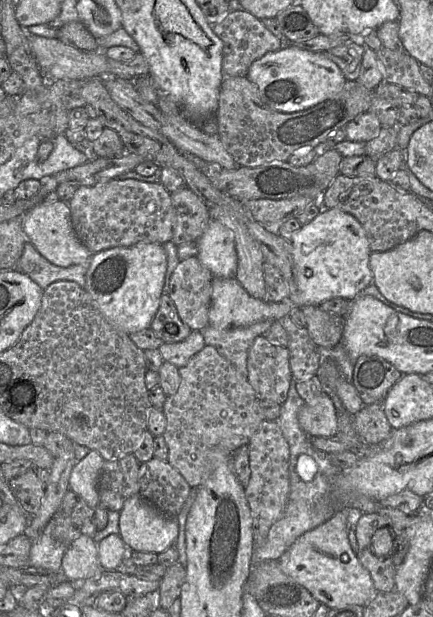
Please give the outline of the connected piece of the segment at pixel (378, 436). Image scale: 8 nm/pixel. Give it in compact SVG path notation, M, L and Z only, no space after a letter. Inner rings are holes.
M382 403L363 406L354 418L354 429L367 446L375 446L387 439L393 430Z

